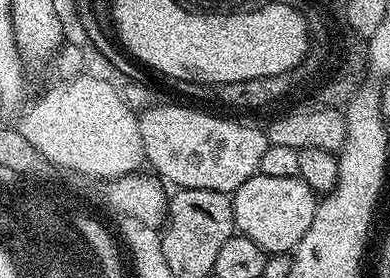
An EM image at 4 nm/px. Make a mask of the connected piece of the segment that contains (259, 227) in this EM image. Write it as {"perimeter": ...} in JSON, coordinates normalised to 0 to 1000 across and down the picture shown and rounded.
{"perimeter":[[[656,629],[597,698],[603,817],[621,849],[649,860],[685,914],[746,910],[803,802],[813,698],[769,633],[700,644]]]}

